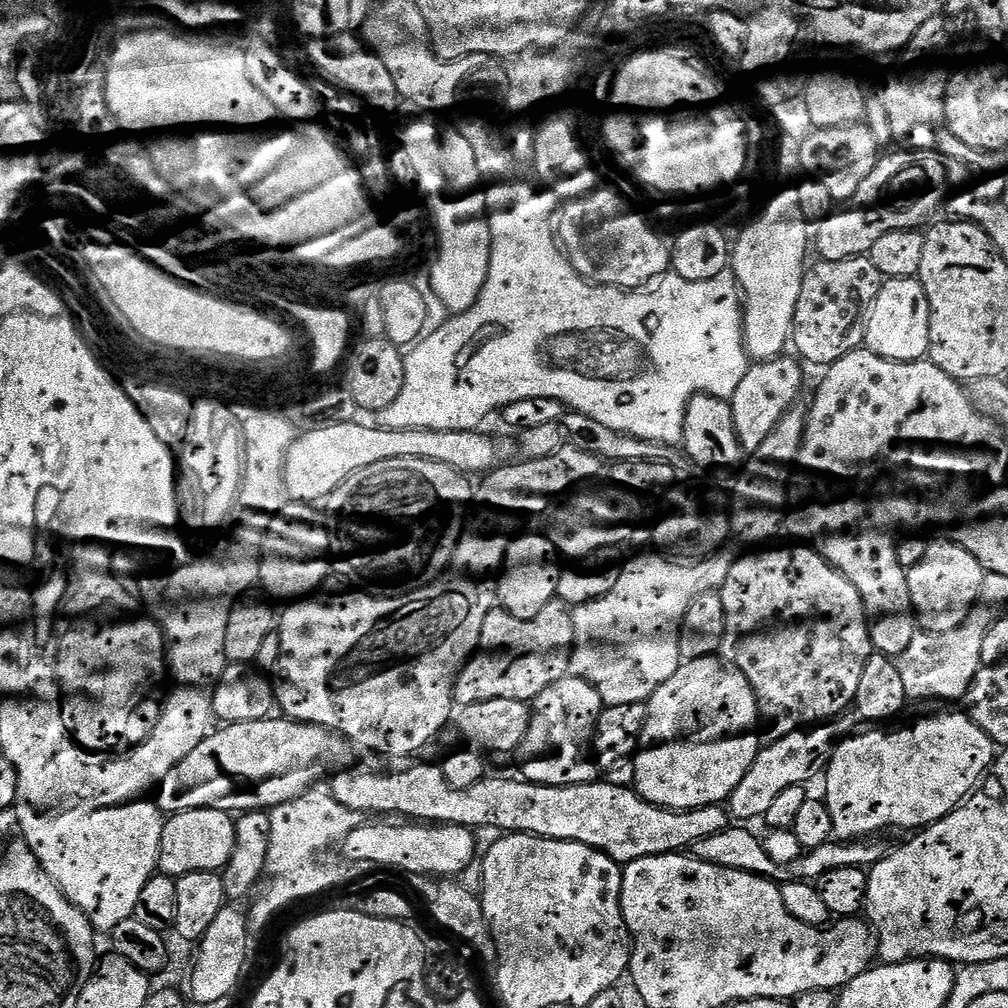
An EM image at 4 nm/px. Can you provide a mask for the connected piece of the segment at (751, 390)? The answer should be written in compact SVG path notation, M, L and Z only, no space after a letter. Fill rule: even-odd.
M785 354L774 360L756 362L738 382L738 390L734 390L731 398L734 430L738 434L741 453L751 454L770 438L774 426L791 408L797 407L800 391L804 388L804 372L799 359ZM801 368L801 369L800 369Z

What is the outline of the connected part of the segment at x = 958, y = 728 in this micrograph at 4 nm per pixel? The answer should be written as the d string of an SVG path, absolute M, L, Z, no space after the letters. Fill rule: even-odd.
M963 710L936 712L933 716L920 716L909 724L899 724L873 727L876 728L873 732L860 732L833 747L832 759L822 776L822 799L830 810L830 822L834 824L832 835L837 841L860 840L887 828L923 830L930 827L973 795L998 755L997 744Z

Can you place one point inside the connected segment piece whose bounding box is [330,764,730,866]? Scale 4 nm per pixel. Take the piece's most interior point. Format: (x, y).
(614, 820)

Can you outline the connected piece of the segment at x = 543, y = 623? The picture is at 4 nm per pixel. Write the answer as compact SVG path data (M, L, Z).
M554 599L533 620L519 620L504 611L503 608L493 607L490 614L486 614L486 622L482 622L480 647L476 655L465 664L464 669L456 677L454 700L461 709L467 710L472 704L490 702L496 698L522 700L531 702L535 700L546 686L554 686L562 677L569 675L572 662L572 643L574 642L574 622L569 605Z

